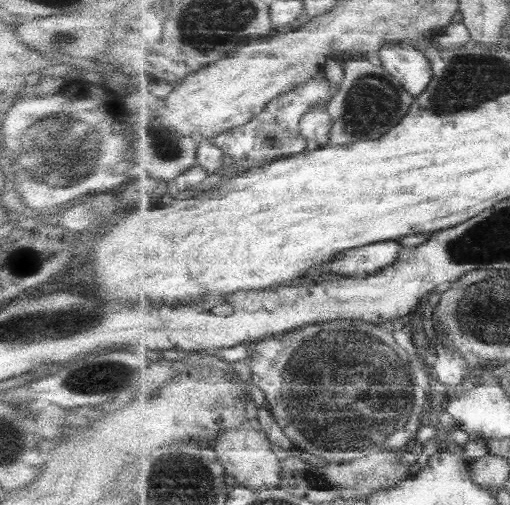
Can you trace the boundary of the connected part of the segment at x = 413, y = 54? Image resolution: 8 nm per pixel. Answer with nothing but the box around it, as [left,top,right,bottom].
[378,44,434,98]

